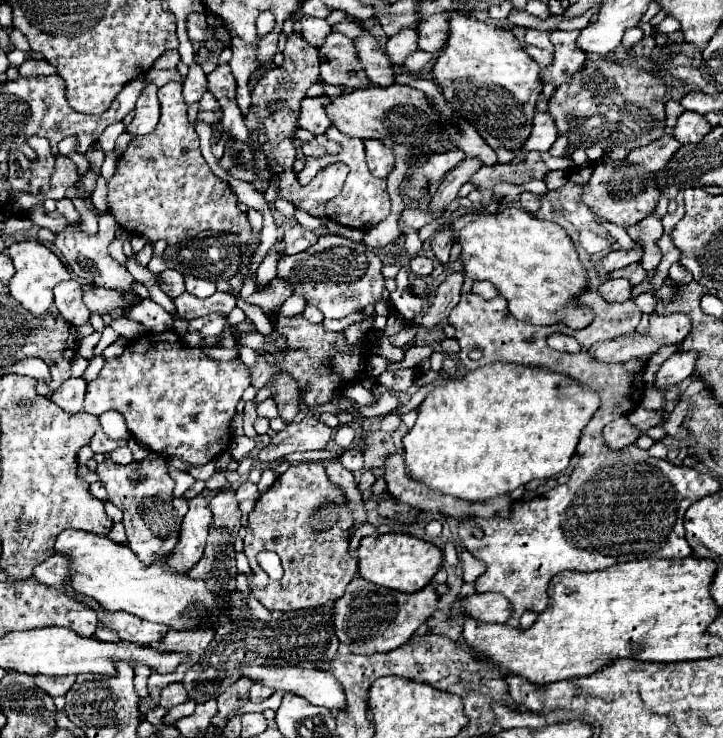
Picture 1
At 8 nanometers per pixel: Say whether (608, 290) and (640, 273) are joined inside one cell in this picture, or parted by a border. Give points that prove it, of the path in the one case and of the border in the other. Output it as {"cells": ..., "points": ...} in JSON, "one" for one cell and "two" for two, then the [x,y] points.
{"cells":"two","points":[[609,279],[627,278],[633,285],[635,285]]}

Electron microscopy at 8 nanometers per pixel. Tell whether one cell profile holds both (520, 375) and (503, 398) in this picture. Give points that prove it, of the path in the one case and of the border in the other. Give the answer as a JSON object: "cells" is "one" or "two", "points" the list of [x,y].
{"cells":"one","points":[[512,387]]}

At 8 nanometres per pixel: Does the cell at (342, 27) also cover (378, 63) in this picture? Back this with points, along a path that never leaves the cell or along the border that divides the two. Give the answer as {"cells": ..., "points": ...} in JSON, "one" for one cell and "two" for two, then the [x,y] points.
{"cells":"two","points":[[354,40],[360,37],[363,34],[363,32],[367,30]]}

